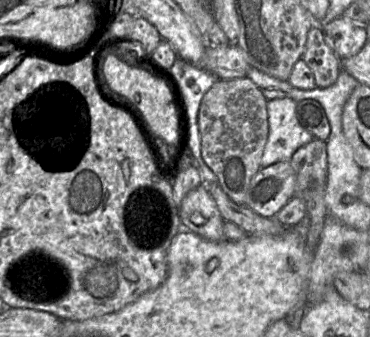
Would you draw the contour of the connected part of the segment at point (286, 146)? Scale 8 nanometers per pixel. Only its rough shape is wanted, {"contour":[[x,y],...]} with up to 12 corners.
{"contour":[[261,89],[268,138],[261,168],[290,161],[314,139],[286,93]]}

